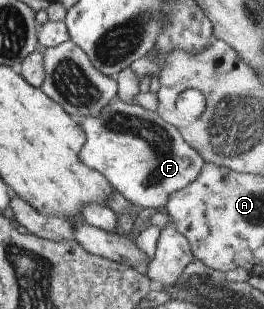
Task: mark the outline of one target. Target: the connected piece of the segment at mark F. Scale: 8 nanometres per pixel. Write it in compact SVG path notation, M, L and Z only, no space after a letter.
M117 97L98 115L83 117L77 124L84 133L78 160L101 174L114 190L139 210L163 210L169 194L190 184L204 164L191 146L181 140L173 125L165 123L156 112L125 103Z

